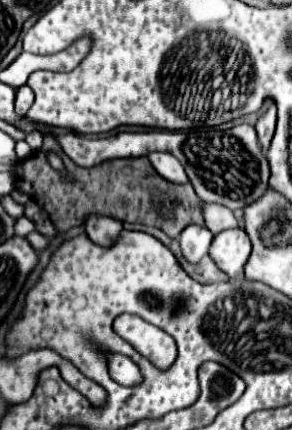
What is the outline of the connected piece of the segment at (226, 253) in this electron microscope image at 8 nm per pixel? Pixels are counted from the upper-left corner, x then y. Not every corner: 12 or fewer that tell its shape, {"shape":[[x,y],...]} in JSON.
{"shape":[[243,228],[213,238],[209,256],[229,278],[241,276],[251,254]]}

